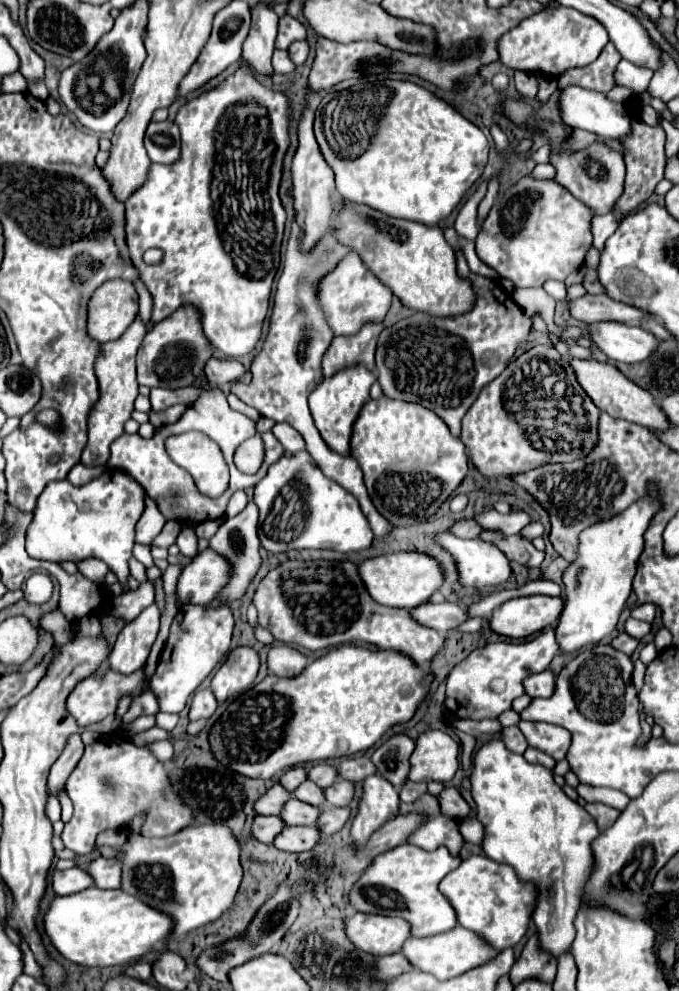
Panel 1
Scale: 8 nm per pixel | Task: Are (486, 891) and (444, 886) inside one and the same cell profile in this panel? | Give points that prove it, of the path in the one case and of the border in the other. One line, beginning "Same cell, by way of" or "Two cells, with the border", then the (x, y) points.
Same cell, by way of (465, 885)

